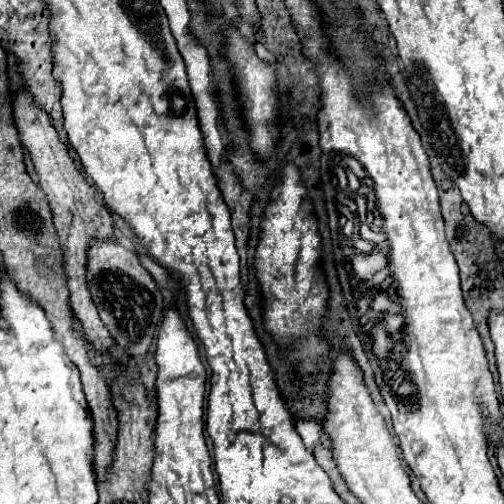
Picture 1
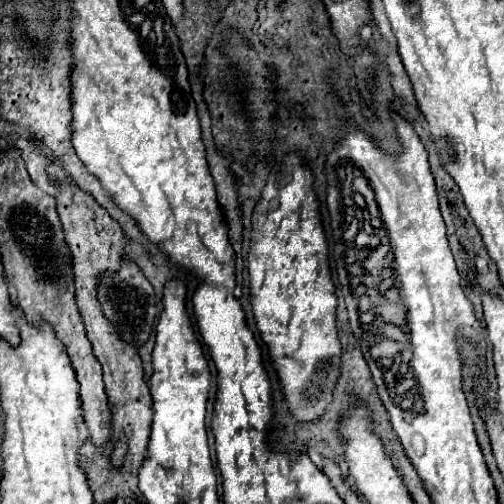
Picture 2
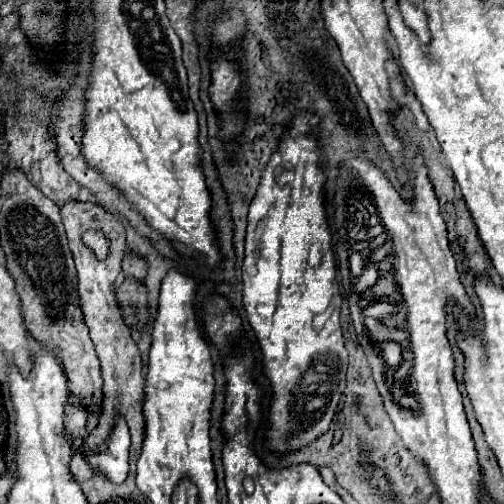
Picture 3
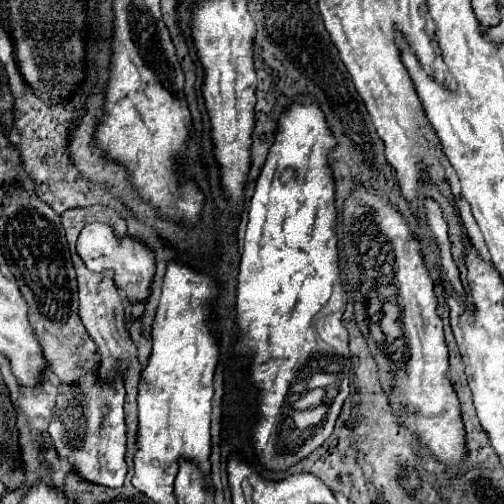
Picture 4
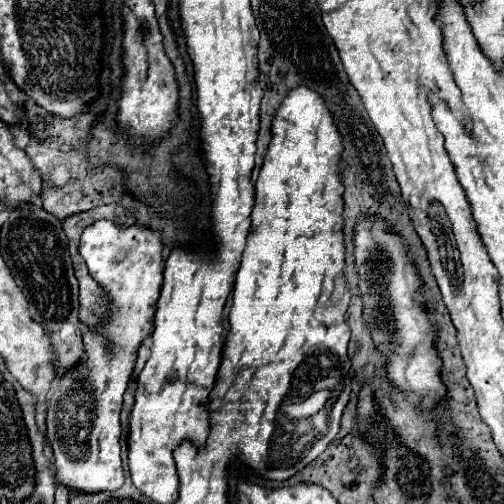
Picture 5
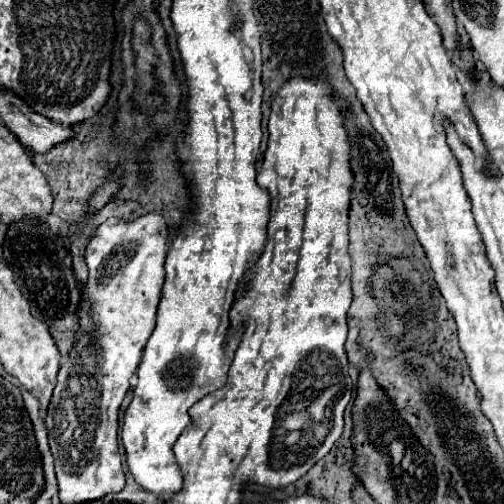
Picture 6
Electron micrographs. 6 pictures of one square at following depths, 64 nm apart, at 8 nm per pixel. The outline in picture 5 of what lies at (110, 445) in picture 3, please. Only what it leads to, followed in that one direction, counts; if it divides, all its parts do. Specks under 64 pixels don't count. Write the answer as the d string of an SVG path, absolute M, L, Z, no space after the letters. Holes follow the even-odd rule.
M98 220L84 228L80 236L80 256L84 258L90 274L114 302L112 314L106 316L104 328L92 332L84 330L86 360L60 378L60 388L50 394L46 410L48 440L54 450L58 480L68 490L100 492L118 490L124 484L124 468L120 458L120 412L122 396L130 374L134 370L137 351L144 336L152 330L154 306L160 296L162 270L160 234L138 224L130 228L118 228L110 220ZM104 340L112 342L112 350L104 348Z

